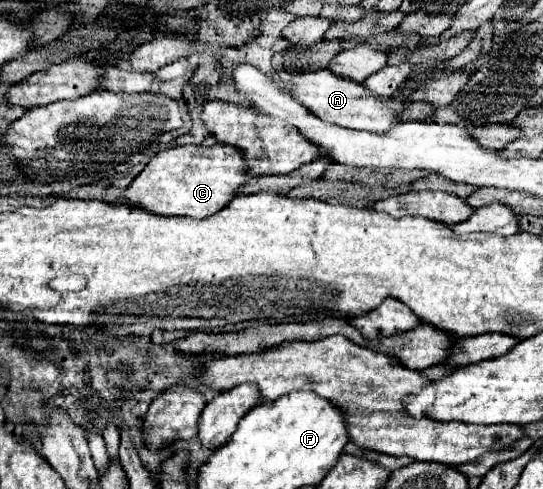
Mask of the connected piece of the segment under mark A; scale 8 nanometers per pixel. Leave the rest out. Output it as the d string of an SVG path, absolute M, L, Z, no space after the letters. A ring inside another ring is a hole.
M329 69L293 75L287 81L287 89L289 89L289 93L293 95L295 101L305 105L311 113L315 113L319 119L323 119L327 123L343 125L343 127L349 127L349 129L377 131L377 133L399 123L397 111L389 109L385 99L373 99L363 85L359 85L355 81L349 81L349 79L343 79L335 73L331 73Z

